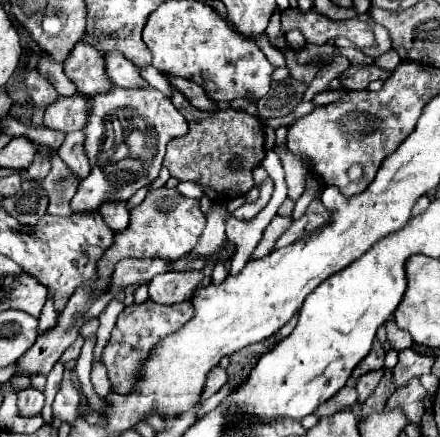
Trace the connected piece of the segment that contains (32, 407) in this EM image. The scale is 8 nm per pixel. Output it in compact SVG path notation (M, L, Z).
M27 387L27 389L21 389L17 393L17 407L19 407L19 415L21 417L35 417L35 415L39 415L43 405L45 405L45 395L39 389Z

